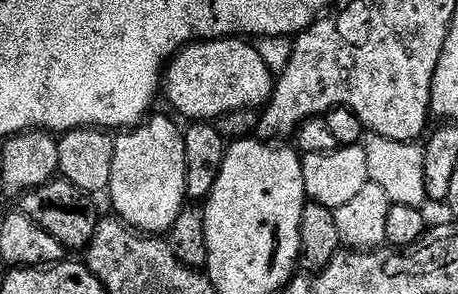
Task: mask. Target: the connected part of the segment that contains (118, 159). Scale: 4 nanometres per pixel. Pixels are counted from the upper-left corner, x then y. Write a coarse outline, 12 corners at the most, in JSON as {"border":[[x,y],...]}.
{"border":[[153,115],[115,138],[113,214],[162,237],[188,203],[184,131]]}

